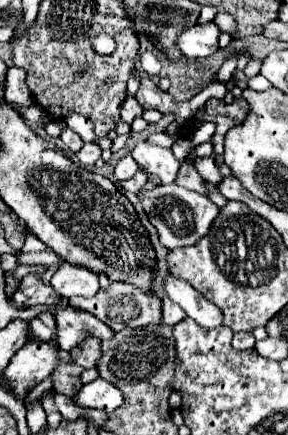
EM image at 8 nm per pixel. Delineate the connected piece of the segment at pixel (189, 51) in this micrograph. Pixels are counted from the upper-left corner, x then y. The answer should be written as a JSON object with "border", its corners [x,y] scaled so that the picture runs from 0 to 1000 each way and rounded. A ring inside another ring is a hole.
{"border":[[[743,48],[674,57],[667,67],[632,71],[618,85],[618,108],[646,131],[722,131],[757,117],[764,62]]]}

